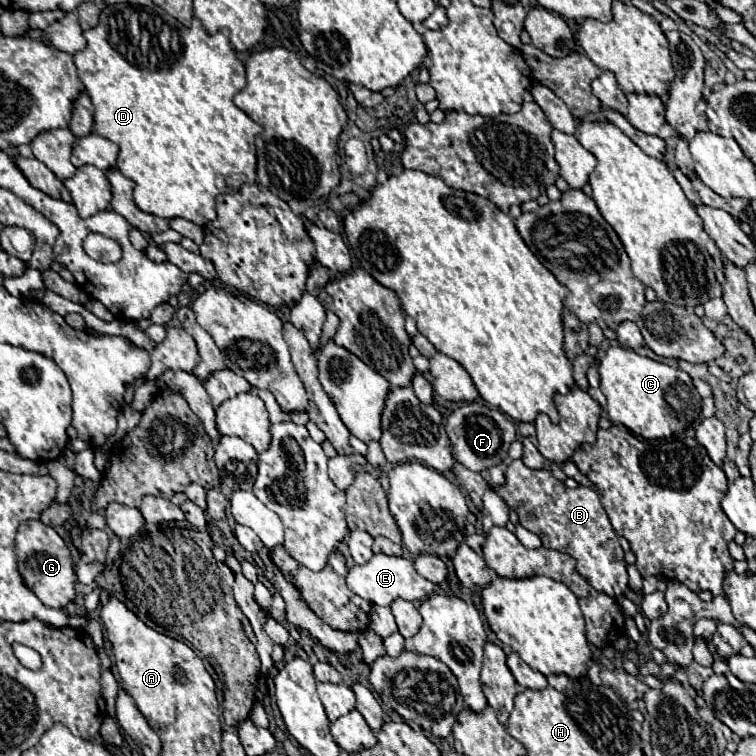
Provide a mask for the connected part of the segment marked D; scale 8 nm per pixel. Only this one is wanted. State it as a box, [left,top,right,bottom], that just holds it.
[74,4,262,226]

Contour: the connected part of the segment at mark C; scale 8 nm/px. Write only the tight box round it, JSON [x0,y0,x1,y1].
[598,346,702,440]

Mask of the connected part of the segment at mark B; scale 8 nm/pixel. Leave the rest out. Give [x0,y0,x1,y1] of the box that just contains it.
[496,464,628,596]

